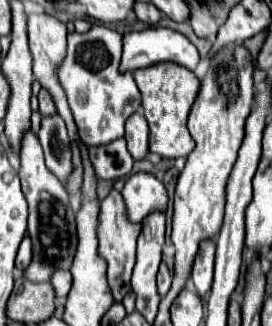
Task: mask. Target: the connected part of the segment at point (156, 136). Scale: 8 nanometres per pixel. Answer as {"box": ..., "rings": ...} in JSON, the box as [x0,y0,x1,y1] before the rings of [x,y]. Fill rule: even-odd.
{"box":[133,62,201,158],"rings":[[[159,62],[149,68],[139,68],[133,72],[133,76],[143,94],[143,114],[151,130],[149,150],[163,158],[187,156],[195,148],[195,142],[187,130],[187,118],[193,108],[193,102],[197,100],[201,80],[191,70],[175,62]]]}

